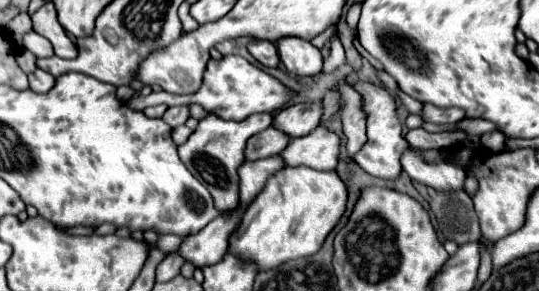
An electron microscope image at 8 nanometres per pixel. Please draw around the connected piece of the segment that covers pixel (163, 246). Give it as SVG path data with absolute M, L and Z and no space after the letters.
M160 235L158 241L155 244L152 244L150 247L158 248L166 254L169 254L175 252L178 249L182 239L182 237L175 235Z

